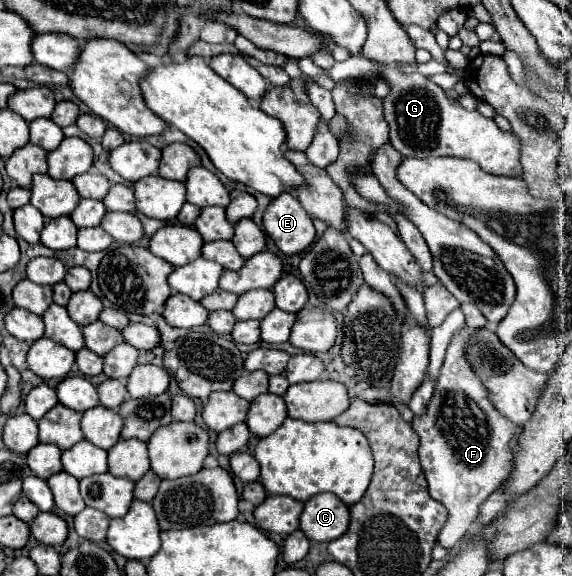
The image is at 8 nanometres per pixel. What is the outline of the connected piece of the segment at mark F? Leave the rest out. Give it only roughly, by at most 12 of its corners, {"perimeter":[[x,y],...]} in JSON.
{"perimeter":[[446,350],[424,416],[420,464],[448,510],[452,550],[512,472],[520,426],[492,408]]}

